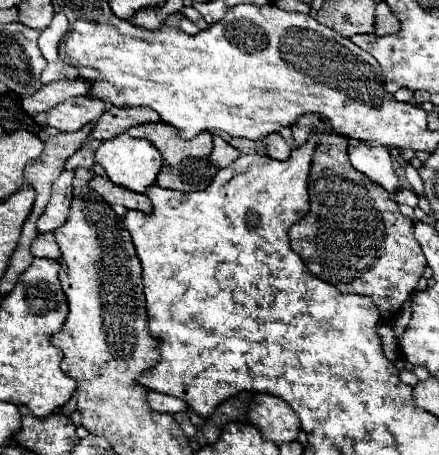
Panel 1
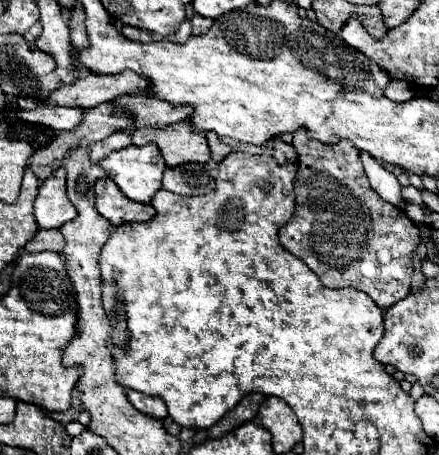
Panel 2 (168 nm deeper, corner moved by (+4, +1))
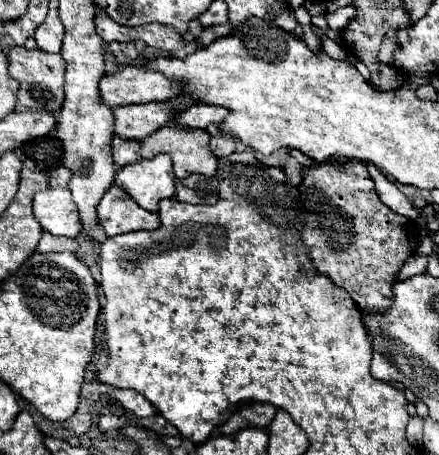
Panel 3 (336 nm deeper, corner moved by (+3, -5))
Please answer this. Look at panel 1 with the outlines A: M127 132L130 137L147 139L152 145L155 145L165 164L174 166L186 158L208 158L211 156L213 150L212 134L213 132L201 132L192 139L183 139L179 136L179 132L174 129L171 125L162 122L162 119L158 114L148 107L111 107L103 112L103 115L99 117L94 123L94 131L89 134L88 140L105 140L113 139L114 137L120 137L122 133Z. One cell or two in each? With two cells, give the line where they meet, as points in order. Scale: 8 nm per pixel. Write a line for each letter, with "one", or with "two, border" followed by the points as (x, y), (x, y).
A: two, border (161, 122), (137, 124), (131, 126), (127, 131)

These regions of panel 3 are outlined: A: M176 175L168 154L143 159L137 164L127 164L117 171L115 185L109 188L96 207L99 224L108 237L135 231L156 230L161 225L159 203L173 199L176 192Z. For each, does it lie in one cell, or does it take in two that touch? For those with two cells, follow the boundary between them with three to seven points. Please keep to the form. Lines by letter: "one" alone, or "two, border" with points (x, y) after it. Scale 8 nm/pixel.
A: two, border (115, 185), (121, 187), (145, 209), (158, 213)

